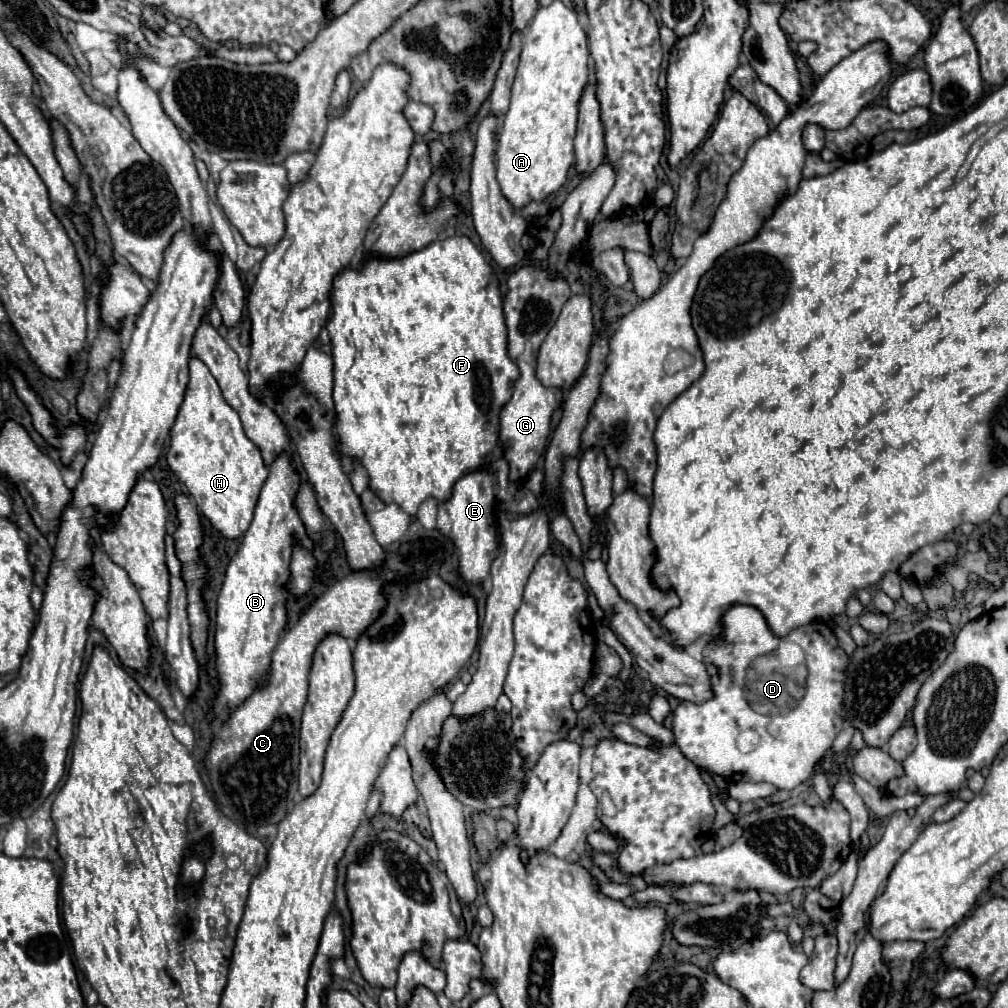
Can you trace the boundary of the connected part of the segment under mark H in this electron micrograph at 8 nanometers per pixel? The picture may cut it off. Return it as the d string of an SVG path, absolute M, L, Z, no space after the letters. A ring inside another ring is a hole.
M191 356L189 360L189 386L185 392L185 400L181 404L181 412L177 414L177 420L171 428L167 462L171 470L177 474L177 478L187 486L187 492L193 498L193 502L199 506L199 510L205 514L205 518L219 534L223 534L227 540L239 540L249 530L257 496L263 482L269 476L269 470L263 464L259 448L245 436L237 412L223 400L217 380L211 376L209 368L197 356Z

